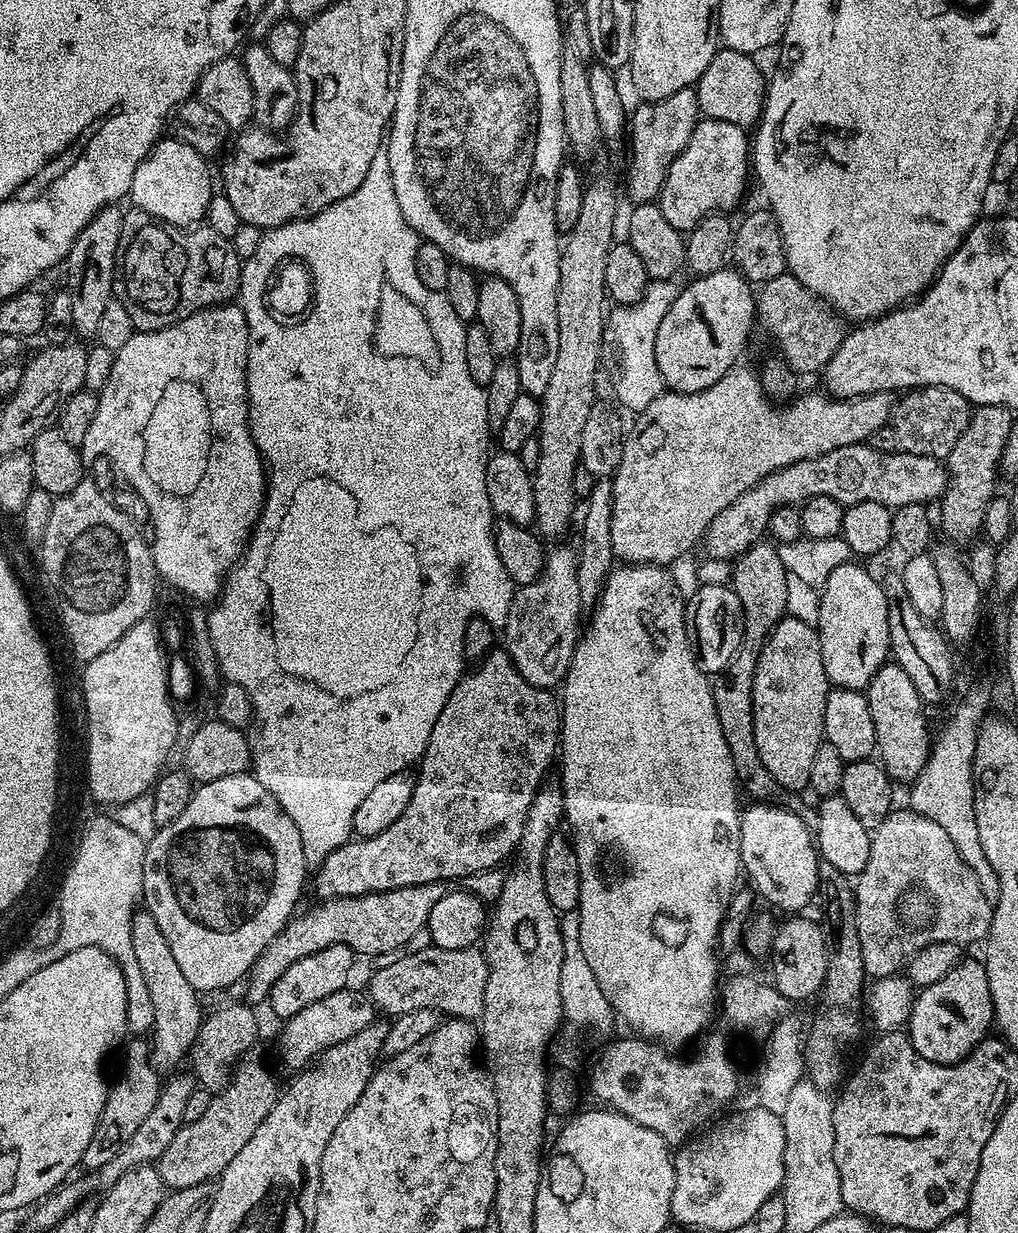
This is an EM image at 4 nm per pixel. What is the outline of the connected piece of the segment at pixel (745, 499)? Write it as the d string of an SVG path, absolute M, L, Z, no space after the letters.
M868 442L842 446L838 450L830 450L830 454L822 454L809 460L794 462L790 466L780 468L774 474L762 478L760 484L743 492L733 504L728 506L726 510L722 510L722 514L718 514L718 518L714 518L714 522L710 522L702 541L702 548L705 548L705 553L714 559L735 561L737 556L742 555L747 548L751 548L767 533L770 514L774 514L776 508L799 506L805 500L815 496L829 496L845 506L858 502L882 502L882 506L895 510L911 504L924 504L929 502L928 500L939 501L944 491L948 489L948 470L941 461L899 450L883 452L880 448L871 448L872 446Z

